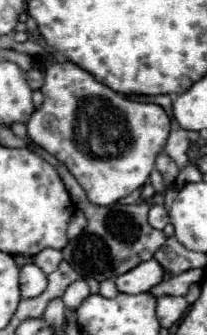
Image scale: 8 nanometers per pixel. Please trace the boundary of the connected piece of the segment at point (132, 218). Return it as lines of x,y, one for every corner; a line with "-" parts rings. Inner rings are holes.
31,145
33,151
37,151
45,161
49,161
53,167
57,167
57,173
61,175
73,203
85,213
87,217
87,227
85,231
73,239
69,243
69,255
71,255
71,267
75,267
75,271
79,271
85,277
93,277
95,281
105,281
117,275
123,275
131,269
135,269
139,263
153,259
155,253
159,251
159,247
165,243
165,233
163,231
155,231
149,223
147,223
147,213
151,205
145,203
137,203
137,205
121,205
121,203
113,203
109,207
95,207
89,203
85,191
79,187
79,183
75,181
75,177
67,171
67,167
63,163
59,163
53,155
49,155
47,151
43,151
37,145

